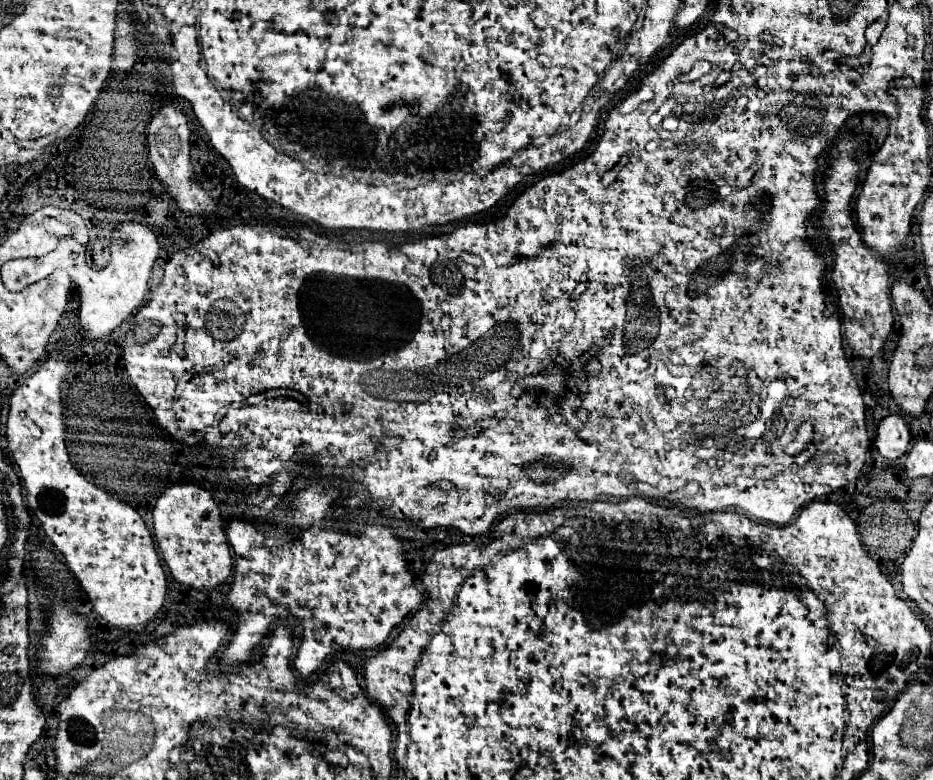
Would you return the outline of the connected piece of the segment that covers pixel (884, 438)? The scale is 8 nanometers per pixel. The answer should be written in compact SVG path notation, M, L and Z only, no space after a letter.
M893 414L887 416L885 420L881 420L879 428L877 428L877 438L875 438L875 448L879 450L879 454L887 460L897 460L907 452L909 446L909 428L903 420L903 416Z

